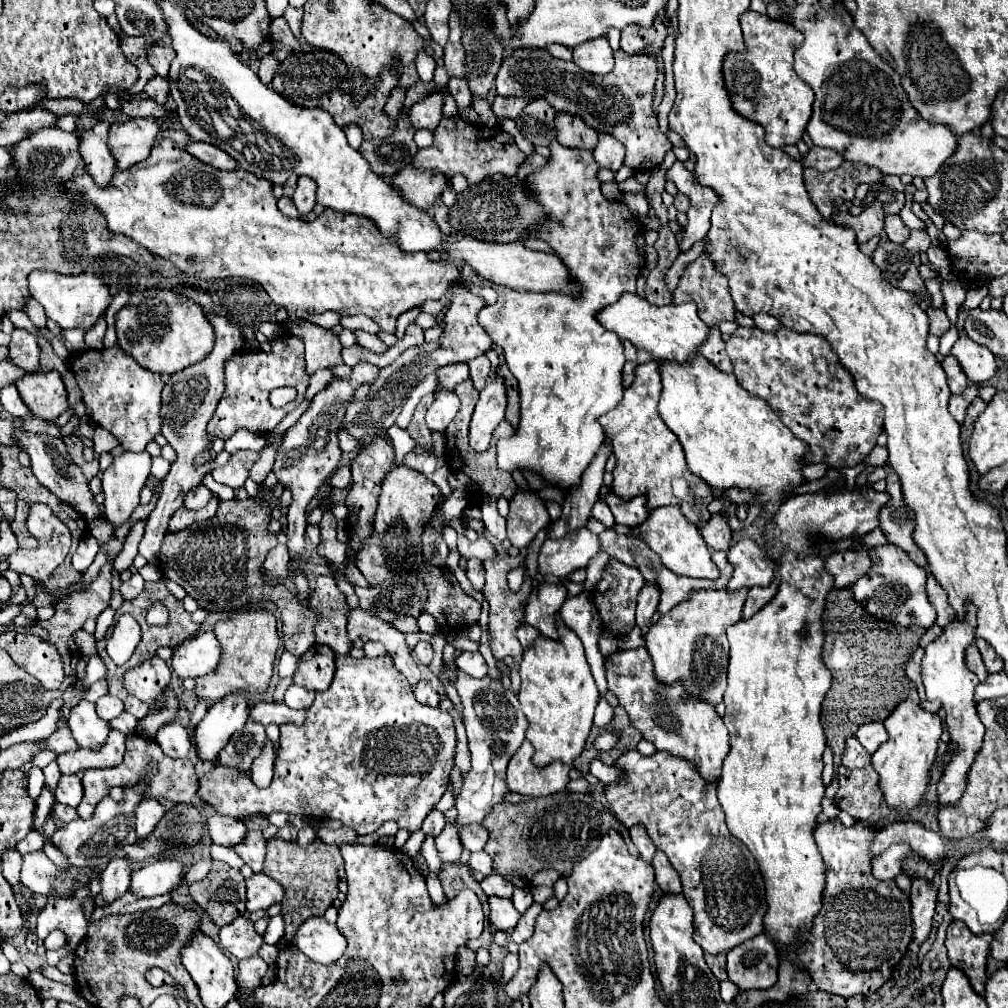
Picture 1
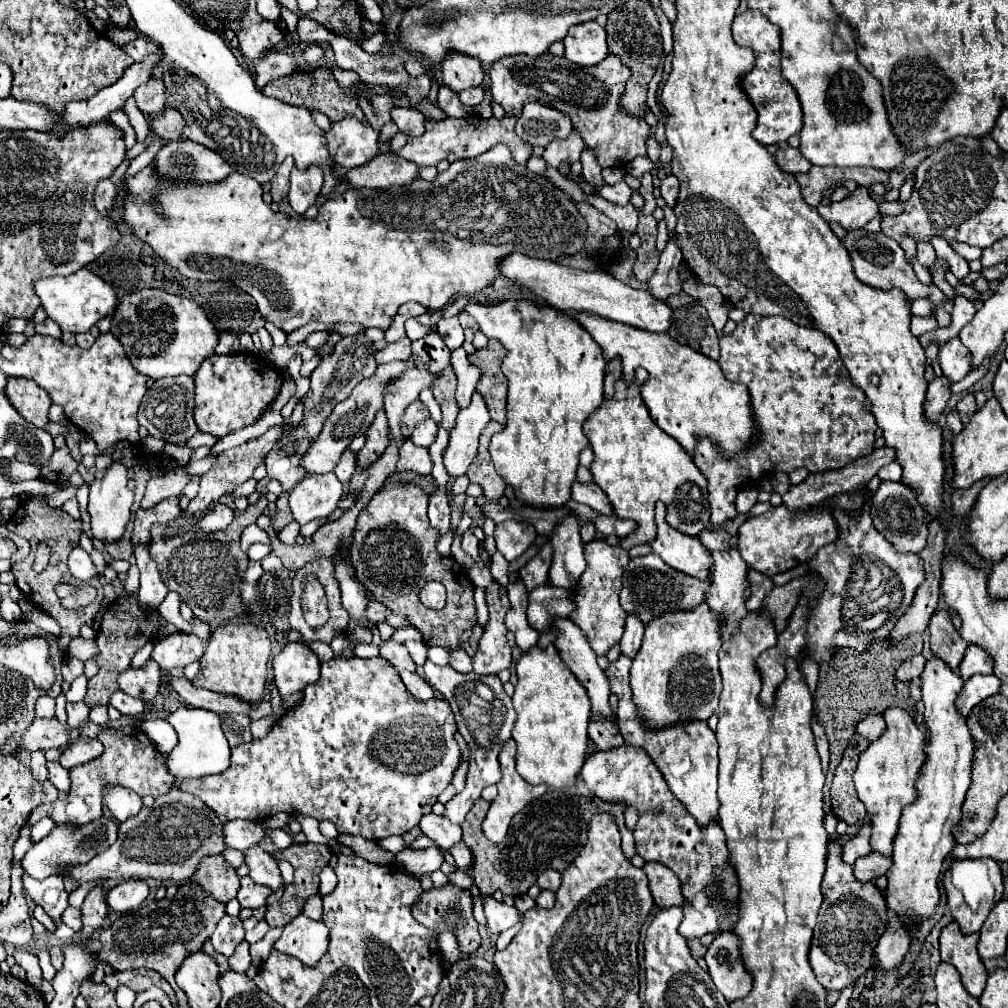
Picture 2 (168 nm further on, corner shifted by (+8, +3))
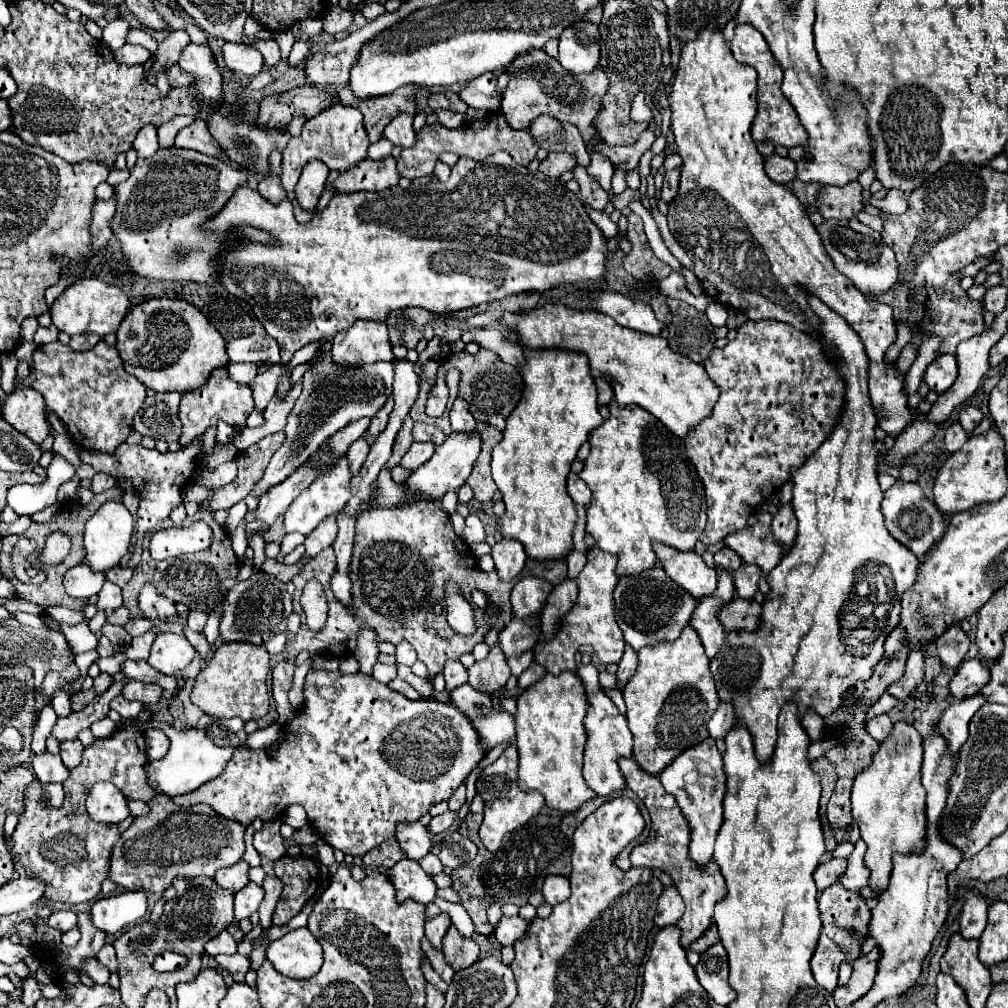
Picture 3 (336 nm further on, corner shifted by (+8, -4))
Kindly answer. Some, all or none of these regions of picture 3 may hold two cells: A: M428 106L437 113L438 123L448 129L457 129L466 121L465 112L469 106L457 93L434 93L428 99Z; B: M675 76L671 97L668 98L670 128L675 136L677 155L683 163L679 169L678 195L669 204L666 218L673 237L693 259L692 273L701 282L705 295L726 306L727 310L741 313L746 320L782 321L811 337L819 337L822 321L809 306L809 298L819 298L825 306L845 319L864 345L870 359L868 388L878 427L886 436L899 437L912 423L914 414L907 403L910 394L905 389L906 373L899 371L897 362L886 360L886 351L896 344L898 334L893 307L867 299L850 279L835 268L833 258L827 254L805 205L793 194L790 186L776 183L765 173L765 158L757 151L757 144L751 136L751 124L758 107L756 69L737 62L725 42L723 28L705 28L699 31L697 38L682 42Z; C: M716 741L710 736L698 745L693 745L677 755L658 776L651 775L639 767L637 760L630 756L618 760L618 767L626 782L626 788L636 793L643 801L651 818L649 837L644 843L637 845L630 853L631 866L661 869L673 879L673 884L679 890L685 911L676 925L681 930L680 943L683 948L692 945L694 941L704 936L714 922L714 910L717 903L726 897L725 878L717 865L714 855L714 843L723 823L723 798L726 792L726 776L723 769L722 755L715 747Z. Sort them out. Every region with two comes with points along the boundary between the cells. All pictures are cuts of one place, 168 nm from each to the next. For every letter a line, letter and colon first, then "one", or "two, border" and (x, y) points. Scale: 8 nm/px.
A: two, border (434, 110), (446, 108), (464, 114)
B: one
C: two, border (658, 776), (661, 786), (675, 800), (690, 826), (689, 855), (698, 864), (712, 858)

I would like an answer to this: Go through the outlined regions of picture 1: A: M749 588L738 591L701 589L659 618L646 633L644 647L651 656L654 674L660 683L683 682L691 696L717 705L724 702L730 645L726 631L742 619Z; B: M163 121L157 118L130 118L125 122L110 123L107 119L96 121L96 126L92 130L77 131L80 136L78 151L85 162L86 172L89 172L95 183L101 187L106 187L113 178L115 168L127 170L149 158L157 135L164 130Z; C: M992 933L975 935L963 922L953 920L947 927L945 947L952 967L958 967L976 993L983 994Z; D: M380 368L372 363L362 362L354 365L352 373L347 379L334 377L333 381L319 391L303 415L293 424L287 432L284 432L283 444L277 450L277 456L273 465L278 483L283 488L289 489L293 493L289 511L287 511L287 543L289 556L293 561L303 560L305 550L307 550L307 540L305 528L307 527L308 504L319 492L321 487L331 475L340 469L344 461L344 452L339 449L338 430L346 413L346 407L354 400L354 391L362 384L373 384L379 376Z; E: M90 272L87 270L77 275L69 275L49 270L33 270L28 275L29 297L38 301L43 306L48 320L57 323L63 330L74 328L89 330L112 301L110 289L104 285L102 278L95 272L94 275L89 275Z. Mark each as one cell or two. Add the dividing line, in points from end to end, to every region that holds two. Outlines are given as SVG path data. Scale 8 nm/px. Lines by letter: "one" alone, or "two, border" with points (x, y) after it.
A: one
B: two, border (111, 124), (108, 129), (107, 143), (116, 167)
C: one
D: one
E: one

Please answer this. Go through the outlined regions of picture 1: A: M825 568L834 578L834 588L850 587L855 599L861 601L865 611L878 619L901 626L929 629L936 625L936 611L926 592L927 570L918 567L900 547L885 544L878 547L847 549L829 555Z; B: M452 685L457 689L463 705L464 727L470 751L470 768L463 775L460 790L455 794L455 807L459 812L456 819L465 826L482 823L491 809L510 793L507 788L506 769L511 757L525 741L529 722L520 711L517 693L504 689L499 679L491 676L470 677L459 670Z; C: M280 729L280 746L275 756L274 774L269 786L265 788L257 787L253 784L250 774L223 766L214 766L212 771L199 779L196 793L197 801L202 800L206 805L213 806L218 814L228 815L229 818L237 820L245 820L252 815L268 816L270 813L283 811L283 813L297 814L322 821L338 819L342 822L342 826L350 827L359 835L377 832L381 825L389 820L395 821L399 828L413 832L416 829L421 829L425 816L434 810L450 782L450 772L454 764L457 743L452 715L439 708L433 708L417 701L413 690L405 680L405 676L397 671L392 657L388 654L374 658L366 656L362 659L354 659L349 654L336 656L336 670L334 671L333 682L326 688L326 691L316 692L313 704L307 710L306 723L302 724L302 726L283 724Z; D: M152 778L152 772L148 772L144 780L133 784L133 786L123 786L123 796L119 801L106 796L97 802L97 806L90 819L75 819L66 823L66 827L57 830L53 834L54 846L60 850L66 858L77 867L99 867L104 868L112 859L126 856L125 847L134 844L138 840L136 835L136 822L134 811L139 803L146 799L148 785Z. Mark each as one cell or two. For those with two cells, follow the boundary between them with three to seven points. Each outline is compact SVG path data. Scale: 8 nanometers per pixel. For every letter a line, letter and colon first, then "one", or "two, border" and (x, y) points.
A: two, border (869, 549), (870, 563), (868, 570), (849, 586)
B: one
C: one
D: one

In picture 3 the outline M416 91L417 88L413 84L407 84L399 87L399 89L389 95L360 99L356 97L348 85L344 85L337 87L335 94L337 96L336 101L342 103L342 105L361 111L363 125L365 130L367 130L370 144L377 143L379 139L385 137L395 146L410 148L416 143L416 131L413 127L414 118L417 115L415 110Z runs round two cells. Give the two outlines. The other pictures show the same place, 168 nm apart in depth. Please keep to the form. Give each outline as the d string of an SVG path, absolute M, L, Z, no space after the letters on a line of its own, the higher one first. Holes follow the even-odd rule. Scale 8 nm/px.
M407 84L389 95L360 99L356 97L348 85L344 85L337 87L335 94L337 96L336 101L342 103L342 105L361 111L363 125L367 130L370 144L373 144L384 137L385 127L399 113L417 115L415 110L416 91L417 88L413 84Z
M399 113L389 122L383 132L383 135L393 145L402 148L413 147L416 143L416 131L413 123L416 115L410 113Z

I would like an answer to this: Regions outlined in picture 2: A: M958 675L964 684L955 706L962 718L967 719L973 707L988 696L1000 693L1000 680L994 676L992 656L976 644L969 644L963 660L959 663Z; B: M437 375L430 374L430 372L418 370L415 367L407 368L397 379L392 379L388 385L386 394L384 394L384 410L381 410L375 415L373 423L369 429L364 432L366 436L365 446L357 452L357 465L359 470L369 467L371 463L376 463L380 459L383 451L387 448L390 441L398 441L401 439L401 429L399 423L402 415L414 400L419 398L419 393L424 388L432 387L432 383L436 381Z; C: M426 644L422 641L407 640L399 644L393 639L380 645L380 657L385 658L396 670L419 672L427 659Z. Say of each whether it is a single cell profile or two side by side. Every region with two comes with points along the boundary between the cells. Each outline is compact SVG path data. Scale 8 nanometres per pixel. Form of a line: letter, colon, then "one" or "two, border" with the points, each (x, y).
A: two, border (993, 674), (976, 673), (963, 680)
B: two, border (384, 410), (388, 425), (390, 440)
C: two, border (404, 644), (411, 660), (419, 668)

